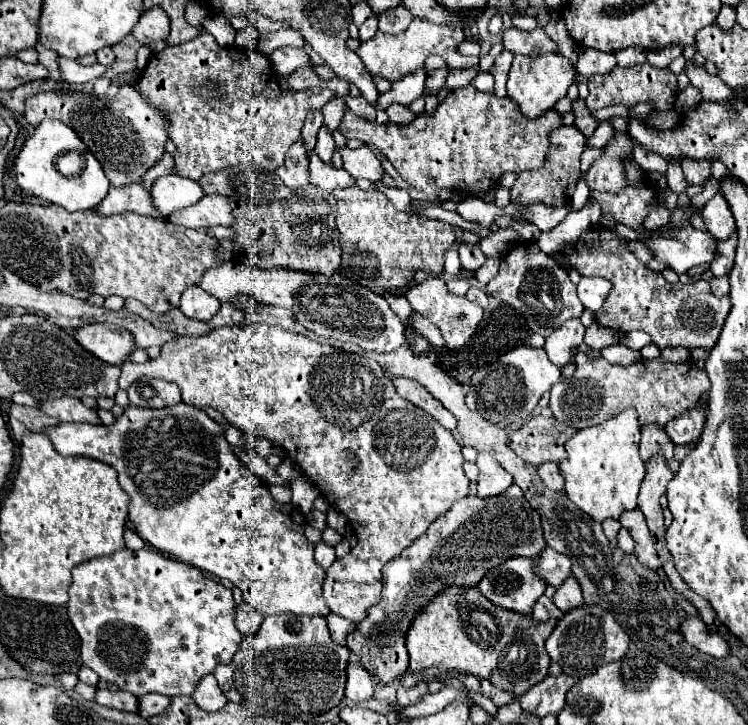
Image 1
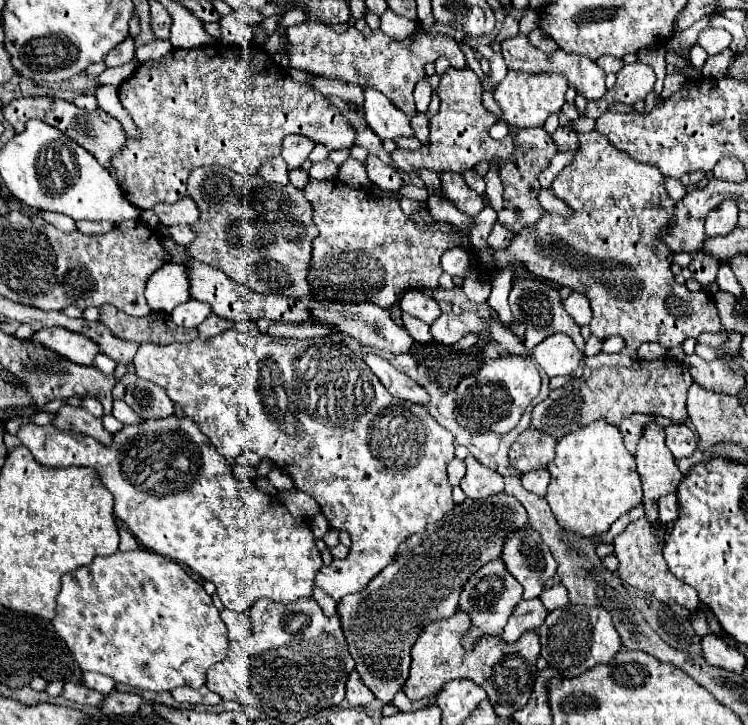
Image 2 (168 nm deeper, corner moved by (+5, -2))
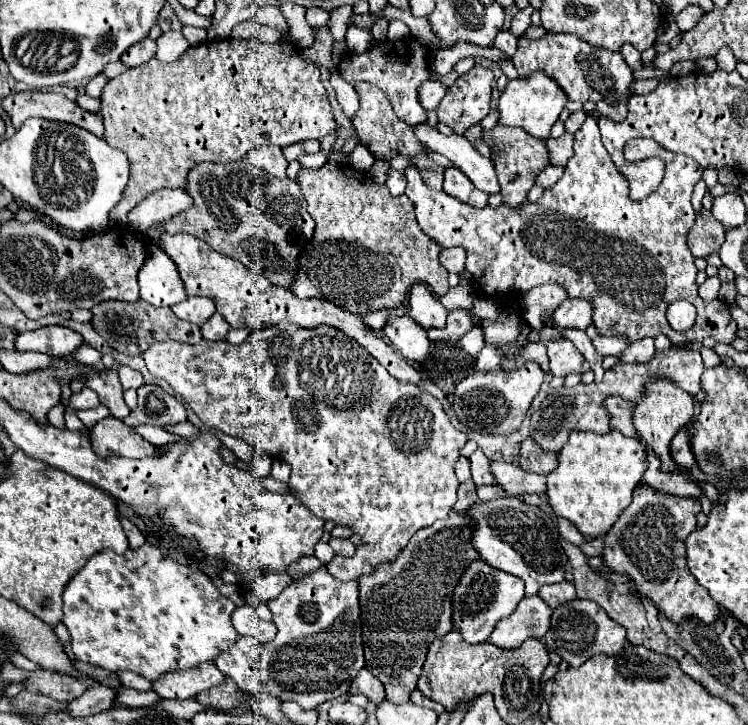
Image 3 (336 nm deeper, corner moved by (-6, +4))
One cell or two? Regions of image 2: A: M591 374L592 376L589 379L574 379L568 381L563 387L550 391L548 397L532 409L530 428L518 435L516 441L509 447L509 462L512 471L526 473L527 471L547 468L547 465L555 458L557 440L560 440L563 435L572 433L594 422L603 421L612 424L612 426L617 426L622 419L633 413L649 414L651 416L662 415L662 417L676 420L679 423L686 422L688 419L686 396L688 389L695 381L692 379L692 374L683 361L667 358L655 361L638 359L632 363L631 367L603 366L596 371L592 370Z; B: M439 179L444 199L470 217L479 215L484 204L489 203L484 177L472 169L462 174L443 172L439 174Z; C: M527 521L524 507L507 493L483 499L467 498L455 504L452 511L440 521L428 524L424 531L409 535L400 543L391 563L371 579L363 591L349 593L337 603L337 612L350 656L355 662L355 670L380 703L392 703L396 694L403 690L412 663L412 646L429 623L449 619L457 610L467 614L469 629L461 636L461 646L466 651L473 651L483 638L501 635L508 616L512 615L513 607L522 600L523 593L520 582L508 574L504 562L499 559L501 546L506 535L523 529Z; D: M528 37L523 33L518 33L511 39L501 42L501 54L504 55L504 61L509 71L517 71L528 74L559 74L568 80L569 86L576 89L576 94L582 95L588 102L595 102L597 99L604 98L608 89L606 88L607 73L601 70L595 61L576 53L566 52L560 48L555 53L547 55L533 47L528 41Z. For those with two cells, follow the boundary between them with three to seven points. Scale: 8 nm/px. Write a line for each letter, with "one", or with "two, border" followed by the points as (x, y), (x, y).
A: two, border (530, 428), (550, 434), (556, 440)
B: two, border (461, 174), (460, 177), (463, 181), (484, 203)
C: two, border (498, 558), (489, 560), (480, 566), (463, 583), (457, 599), (457, 609)
D: one

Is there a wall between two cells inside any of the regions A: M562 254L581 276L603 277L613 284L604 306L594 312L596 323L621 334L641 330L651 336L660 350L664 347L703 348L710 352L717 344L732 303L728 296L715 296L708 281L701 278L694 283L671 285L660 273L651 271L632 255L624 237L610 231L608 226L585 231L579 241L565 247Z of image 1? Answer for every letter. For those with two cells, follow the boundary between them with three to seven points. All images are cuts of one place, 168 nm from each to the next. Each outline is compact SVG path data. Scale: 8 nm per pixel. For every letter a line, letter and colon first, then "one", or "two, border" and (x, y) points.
A: one

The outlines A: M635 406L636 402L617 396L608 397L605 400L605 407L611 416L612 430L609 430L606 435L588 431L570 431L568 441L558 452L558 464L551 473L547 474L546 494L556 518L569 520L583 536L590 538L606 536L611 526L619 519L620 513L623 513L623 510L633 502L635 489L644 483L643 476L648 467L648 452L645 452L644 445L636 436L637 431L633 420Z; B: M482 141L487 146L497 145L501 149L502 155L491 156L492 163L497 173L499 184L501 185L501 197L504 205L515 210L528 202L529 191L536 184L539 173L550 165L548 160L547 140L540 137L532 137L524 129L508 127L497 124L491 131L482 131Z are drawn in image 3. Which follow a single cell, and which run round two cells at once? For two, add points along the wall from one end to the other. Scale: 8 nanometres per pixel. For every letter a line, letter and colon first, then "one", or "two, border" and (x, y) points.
A: two, border (612, 429), (616, 428), (627, 436), (636, 437)
B: one

